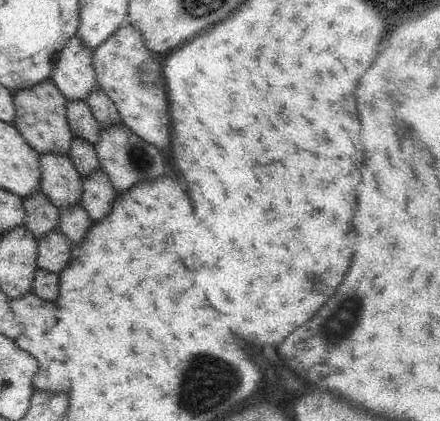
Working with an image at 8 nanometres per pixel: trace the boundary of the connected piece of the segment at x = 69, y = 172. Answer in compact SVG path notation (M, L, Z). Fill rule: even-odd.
M40 154L40 190L61 210L80 203L82 175L67 154Z

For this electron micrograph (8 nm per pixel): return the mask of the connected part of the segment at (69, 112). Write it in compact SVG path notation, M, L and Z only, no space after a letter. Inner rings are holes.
M67 100L66 118L68 118L68 124L70 124L74 136L78 136L90 144L96 144L96 140L100 138L101 124L96 120L86 101Z

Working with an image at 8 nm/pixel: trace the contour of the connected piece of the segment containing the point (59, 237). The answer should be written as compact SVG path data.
M50 230L38 240L37 263L40 269L59 275L71 258L72 245L59 230Z

